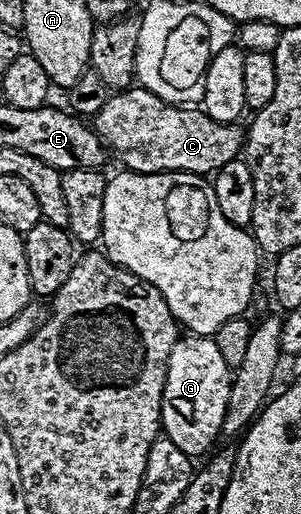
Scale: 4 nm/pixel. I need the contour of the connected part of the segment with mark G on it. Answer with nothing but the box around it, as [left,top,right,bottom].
[162,336,232,459]

